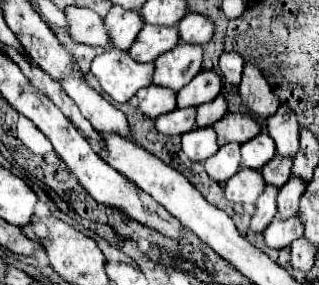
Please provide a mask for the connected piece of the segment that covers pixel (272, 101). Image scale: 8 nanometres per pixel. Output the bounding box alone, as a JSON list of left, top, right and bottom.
[239,61,279,119]

